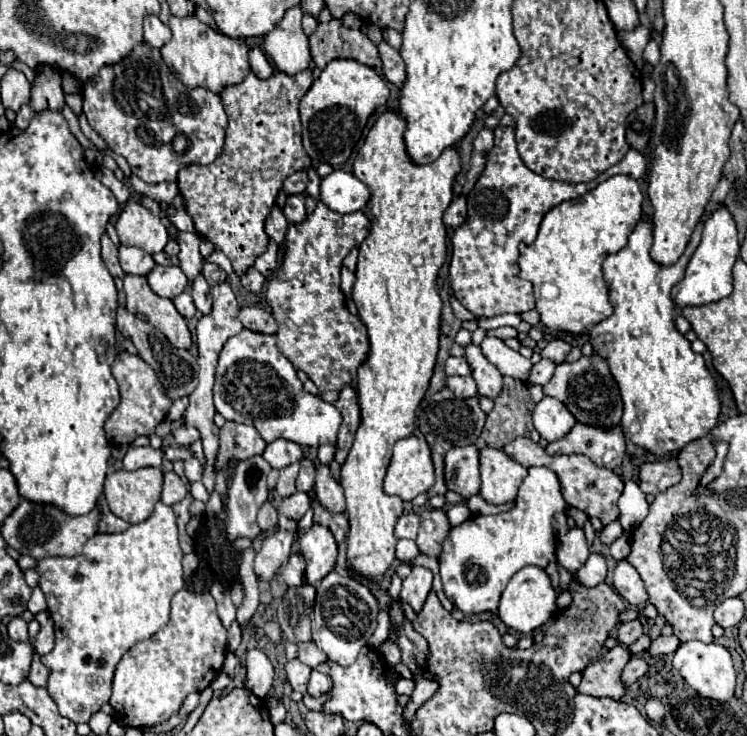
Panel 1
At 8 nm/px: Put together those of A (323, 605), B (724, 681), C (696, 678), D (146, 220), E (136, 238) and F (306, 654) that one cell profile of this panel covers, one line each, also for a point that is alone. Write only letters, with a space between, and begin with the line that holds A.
A
B C
D E
F

